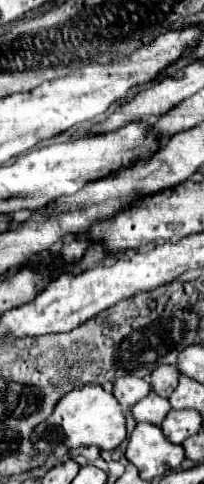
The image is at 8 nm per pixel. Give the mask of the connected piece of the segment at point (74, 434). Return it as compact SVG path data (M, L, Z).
M84 385L82 389L74 389L66 393L52 417L44 421L44 425L36 427L32 435L32 443L38 451L56 451L56 445L64 443L68 449L78 445L96 445L100 449L116 449L126 439L126 417L118 403L118 399L106 391L102 385Z

